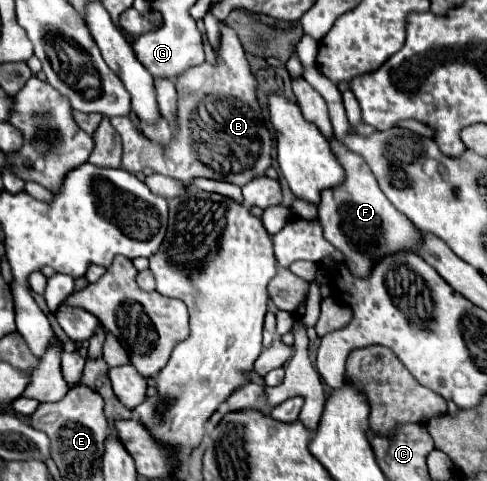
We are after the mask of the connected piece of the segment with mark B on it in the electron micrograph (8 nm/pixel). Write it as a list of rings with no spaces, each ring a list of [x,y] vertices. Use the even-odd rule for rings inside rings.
[[[220,23],[216,63],[204,61],[202,65],[186,69],[176,79],[176,91],[180,97],[176,113],[180,129],[168,145],[160,145],[142,135],[130,117],[110,117],[112,127],[122,137],[122,167],[126,171],[152,169],[154,173],[178,179],[184,189],[190,189],[196,177],[228,181],[242,187],[246,181],[266,173],[272,163],[272,141],[256,99],[256,79],[232,27]]]

